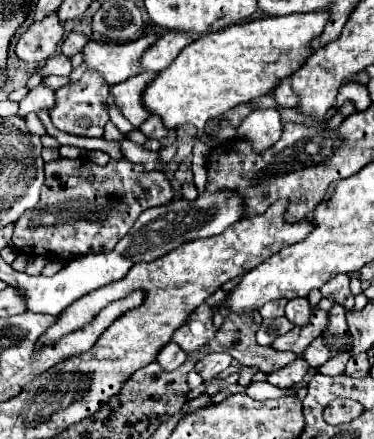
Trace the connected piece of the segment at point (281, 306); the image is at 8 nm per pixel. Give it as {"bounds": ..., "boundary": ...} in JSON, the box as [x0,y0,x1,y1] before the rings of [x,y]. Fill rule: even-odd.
{"bounds":[259,300,287,318],"boundary":[[[287,300],[267,302],[267,304],[259,310],[259,314],[261,314],[263,318],[279,318],[279,316],[285,314],[285,304],[287,304]]]}

